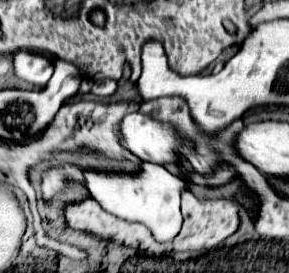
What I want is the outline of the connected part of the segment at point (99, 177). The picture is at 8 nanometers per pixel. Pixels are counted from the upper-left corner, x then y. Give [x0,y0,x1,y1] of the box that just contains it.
[84,164,188,242]

